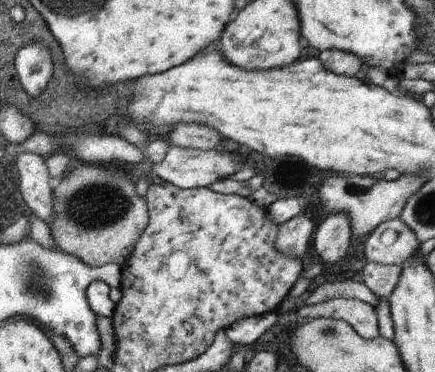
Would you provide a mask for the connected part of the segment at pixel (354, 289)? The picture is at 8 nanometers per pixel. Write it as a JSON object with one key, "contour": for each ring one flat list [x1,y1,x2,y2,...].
{"contour":[[340,280,335,282,327,282,319,286,311,293,308,303,319,304,334,298,357,299,371,305,371,308,377,308,380,299,377,298,363,283,357,281]]}

